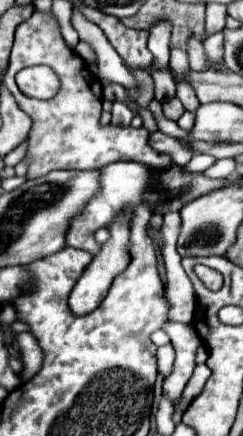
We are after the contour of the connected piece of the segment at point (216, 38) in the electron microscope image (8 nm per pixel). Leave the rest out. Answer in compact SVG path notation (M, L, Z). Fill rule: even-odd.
M216 32L216 34L212 34L204 40L204 50L206 50L210 62L222 60L222 44L224 44L224 34L222 32Z

